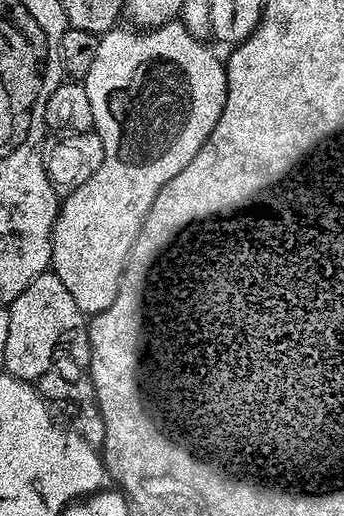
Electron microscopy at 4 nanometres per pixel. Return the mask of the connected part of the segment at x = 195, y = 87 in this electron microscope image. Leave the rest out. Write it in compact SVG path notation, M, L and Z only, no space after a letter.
M176 19L164 25L159 25L156 29L144 29L142 31L135 27L126 28L116 27L99 37L97 55L93 58L93 64L89 67L87 76L82 78L81 81L89 95L89 103L93 103L96 110L101 111L101 125L103 121L103 129L101 128L103 166L89 179L85 179L85 183L81 183L76 189L70 190L62 198L59 206L59 218L55 220L55 230L51 236L50 268L59 276L61 283L65 283L65 287L69 287L69 295L73 295L77 307L85 315L94 315L105 311L111 306L113 299L117 299L119 281L123 277L127 257L131 254L133 243L149 215L149 207L153 207L153 199L157 199L161 187L165 187L165 183L169 183L169 179L173 179L173 175L185 171L185 167L189 167L189 163L193 163L193 155L197 155L197 151L201 151L205 139L209 139L213 127L217 127L217 119L221 119L221 111L225 107L225 99L227 98L227 70L224 62L220 58L218 61L215 58L214 51L206 49L203 46L206 44L200 38L194 37L184 27L182 20Z

